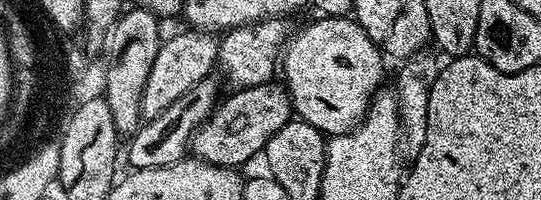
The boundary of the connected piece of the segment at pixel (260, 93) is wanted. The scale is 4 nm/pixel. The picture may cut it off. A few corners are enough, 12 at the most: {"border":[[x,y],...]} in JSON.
{"border":[[272,82],[232,91],[189,152],[238,169],[293,119]]}

